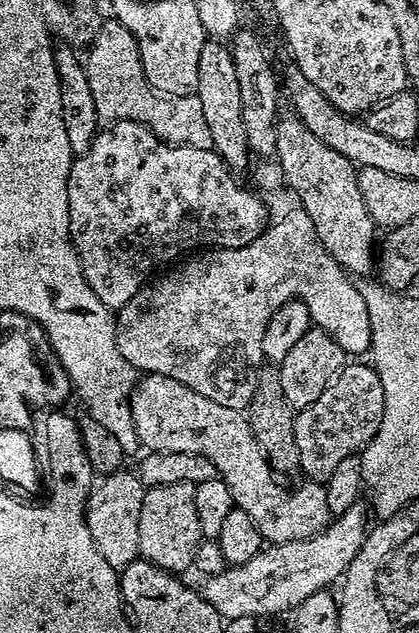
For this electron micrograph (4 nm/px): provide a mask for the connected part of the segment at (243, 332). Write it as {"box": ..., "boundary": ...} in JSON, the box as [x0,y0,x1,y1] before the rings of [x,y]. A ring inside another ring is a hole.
{"box":[114,206,372,411],"boundary":[[[293,206],[292,209],[286,211],[278,222],[275,222],[275,220],[271,221],[250,244],[243,245],[242,248],[210,248],[187,258],[190,259],[184,264],[182,264],[183,262],[177,263],[176,265],[178,266],[173,271],[170,270],[156,280],[154,278],[146,282],[145,286],[120,311],[117,311],[114,321],[116,324],[118,352],[122,352],[122,356],[126,356],[126,362],[130,363],[138,372],[142,371],[149,374],[168,376],[172,380],[178,380],[179,383],[186,384],[192,391],[206,396],[207,399],[213,400],[216,404],[226,404],[230,408],[243,411],[247,409],[250,400],[254,396],[254,389],[259,382],[259,367],[264,362],[262,352],[264,330],[274,312],[283,306],[284,303],[295,298],[300,299],[306,304],[306,308],[309,309],[311,321],[319,329],[325,330],[325,332],[332,335],[332,339],[344,349],[345,355],[364,356],[371,351],[372,333],[370,332],[370,312],[366,312],[366,300],[362,300],[360,287],[353,281],[348,271],[336,263],[334,256],[327,254],[320,247],[319,242],[310,240],[308,217],[306,216],[305,210],[299,206]]]}

